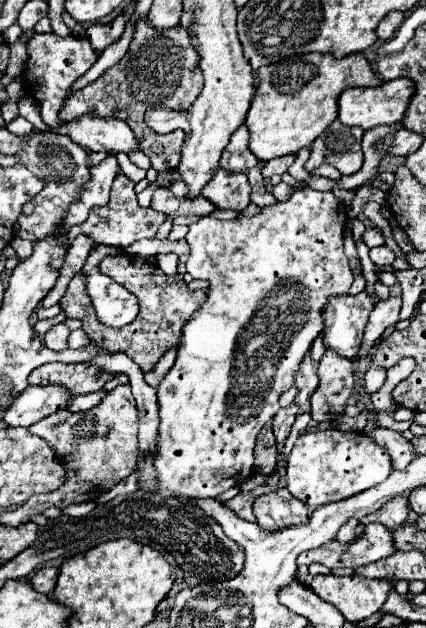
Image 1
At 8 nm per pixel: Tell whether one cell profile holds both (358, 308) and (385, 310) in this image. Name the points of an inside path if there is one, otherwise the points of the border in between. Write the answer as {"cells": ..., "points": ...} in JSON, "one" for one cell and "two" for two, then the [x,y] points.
{"cells":"two","points":[[357,356],[358,351],[362,346],[362,341],[364,338],[364,329],[368,324],[370,315],[374,310],[375,304]]}

